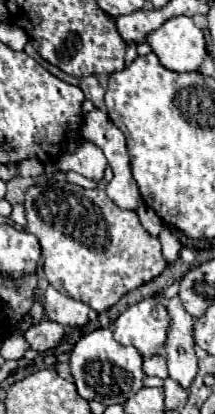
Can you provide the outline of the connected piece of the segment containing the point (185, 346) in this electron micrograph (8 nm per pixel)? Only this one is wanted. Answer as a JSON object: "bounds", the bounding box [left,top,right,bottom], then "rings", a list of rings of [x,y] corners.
{"bounds":[165,296,197,390],"rings":[[[175,296],[167,302],[167,310],[171,316],[171,330],[165,342],[167,350],[167,366],[169,378],[179,382],[185,390],[191,386],[197,374],[197,356],[195,356],[195,342],[193,342],[193,316],[189,316]]]}

